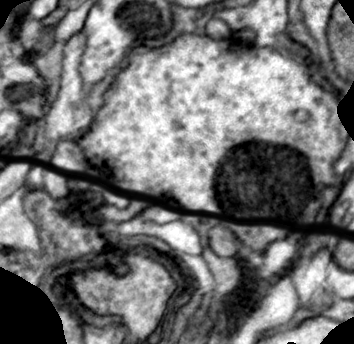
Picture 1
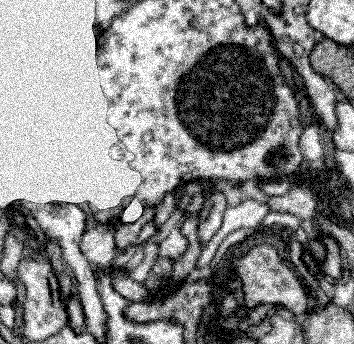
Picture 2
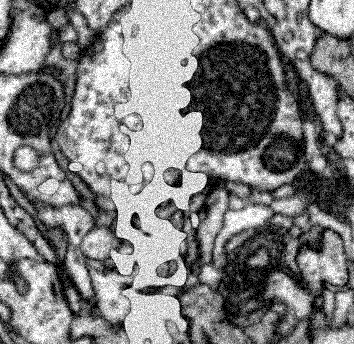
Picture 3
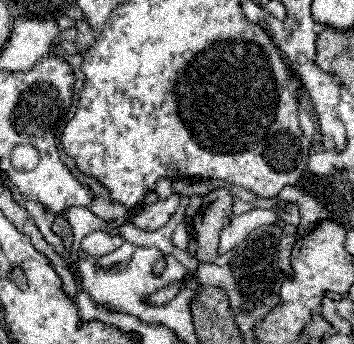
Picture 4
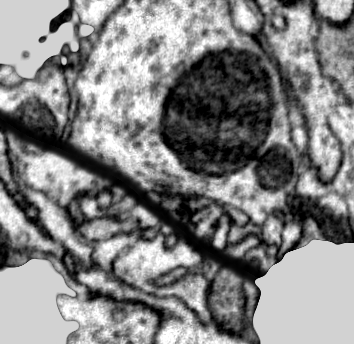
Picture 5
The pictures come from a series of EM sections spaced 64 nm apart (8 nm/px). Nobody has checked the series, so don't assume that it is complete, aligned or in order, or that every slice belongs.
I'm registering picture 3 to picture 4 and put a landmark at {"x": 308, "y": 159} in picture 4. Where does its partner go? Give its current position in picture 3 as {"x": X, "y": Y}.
{"x": 308, "y": 159}

